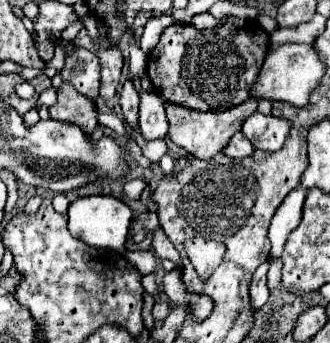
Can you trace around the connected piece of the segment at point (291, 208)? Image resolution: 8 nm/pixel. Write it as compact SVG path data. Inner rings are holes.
M296 187L292 193L288 193L288 197L282 201L282 205L276 209L276 213L272 217L268 237L272 241L270 255L274 259L282 257L282 251L284 251L288 235L300 225L304 197L306 197L306 189L304 187Z

